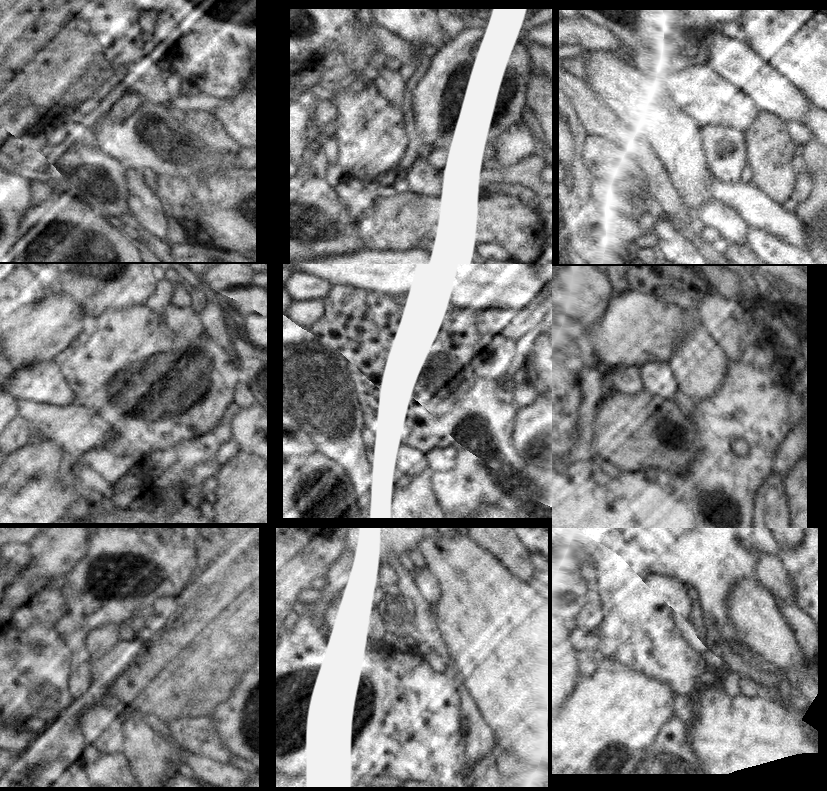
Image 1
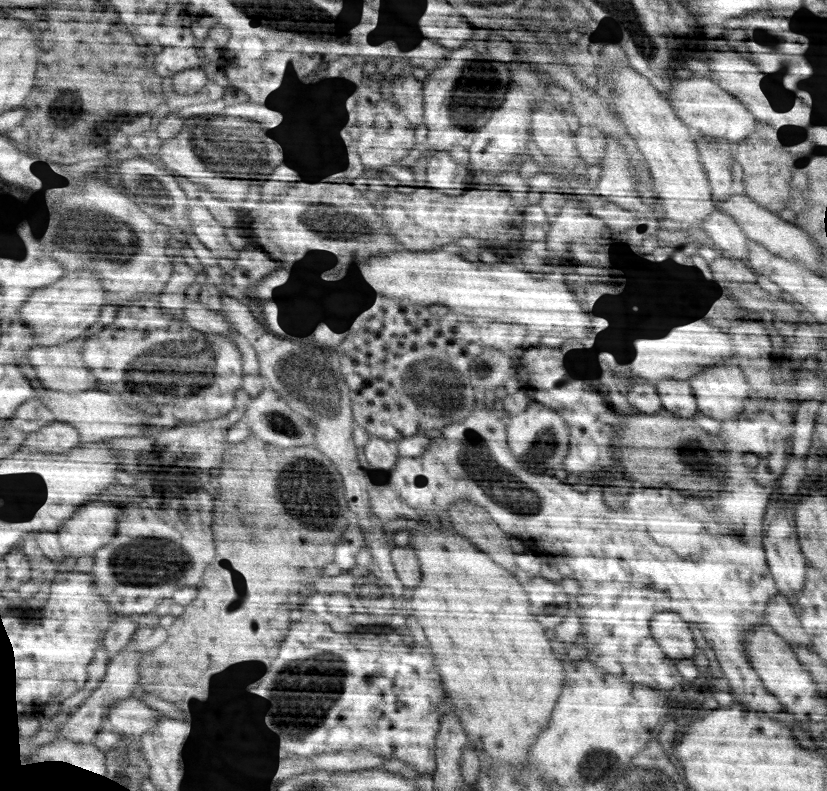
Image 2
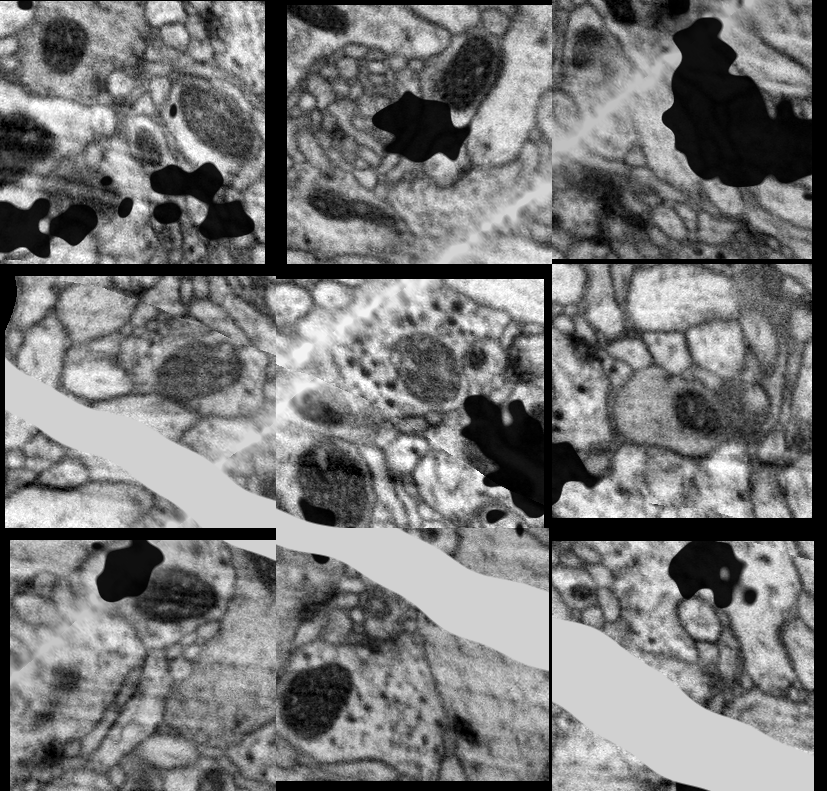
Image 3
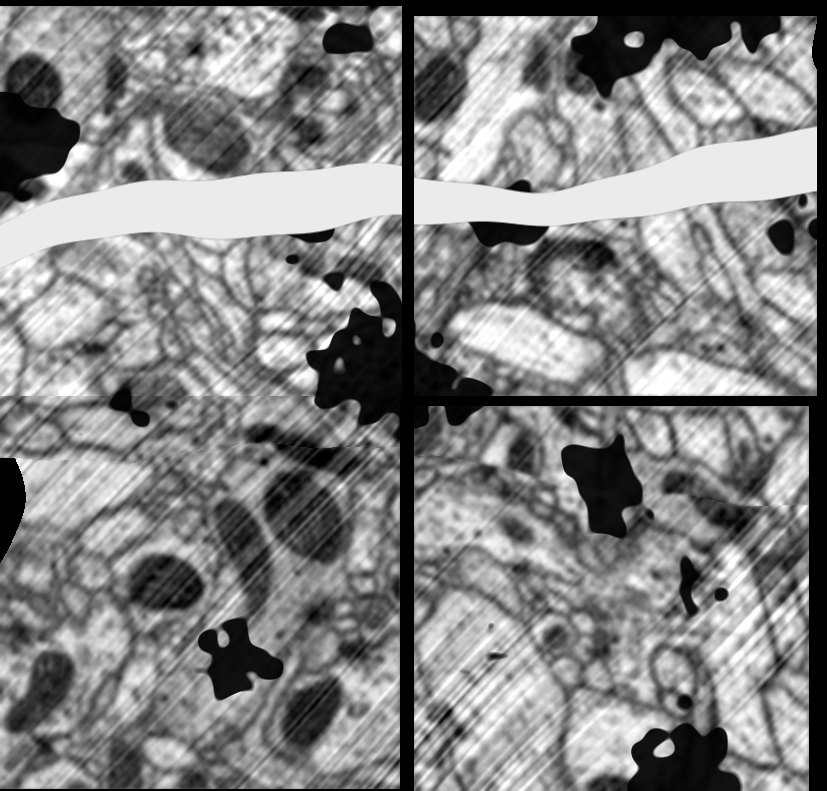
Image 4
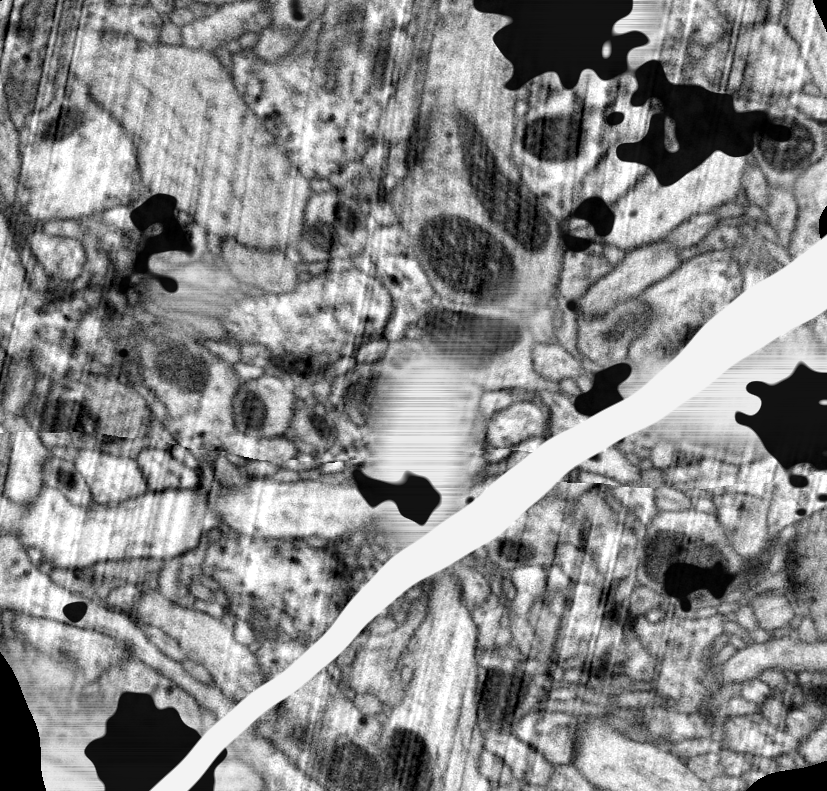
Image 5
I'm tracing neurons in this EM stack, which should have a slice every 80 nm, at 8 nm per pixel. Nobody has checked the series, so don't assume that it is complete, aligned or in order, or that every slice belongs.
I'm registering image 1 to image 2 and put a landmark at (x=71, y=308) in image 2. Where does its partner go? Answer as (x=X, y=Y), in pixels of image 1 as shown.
(x=60, y=321)

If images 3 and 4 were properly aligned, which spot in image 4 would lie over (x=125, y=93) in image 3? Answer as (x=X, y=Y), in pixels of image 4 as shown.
(x=101, y=127)

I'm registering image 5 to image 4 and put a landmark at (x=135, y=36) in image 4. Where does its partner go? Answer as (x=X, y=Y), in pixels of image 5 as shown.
(x=791, y=635)

